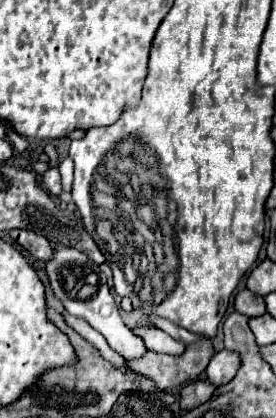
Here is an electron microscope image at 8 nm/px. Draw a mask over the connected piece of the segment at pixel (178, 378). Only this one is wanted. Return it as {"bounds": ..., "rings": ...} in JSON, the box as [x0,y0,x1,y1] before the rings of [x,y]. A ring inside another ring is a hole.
{"bounds":[127,340,215,392],"rings":[[[201,340],[201,342],[189,344],[181,356],[149,352],[141,360],[133,360],[127,364],[131,370],[153,378],[159,390],[175,392],[183,384],[195,380],[207,368],[213,354],[215,350],[211,342]],[[201,356],[203,356],[203,366],[201,366]]]}

